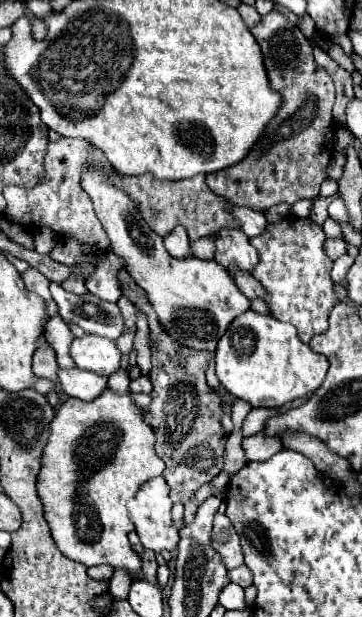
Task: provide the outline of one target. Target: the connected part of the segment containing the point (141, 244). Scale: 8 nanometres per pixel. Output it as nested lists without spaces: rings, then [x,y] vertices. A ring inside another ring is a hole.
[[[93,149],[89,159],[91,163],[83,173],[81,185],[91,197],[95,213],[109,235],[111,251],[123,261],[133,281],[147,293],[147,299],[157,313],[157,321],[167,335],[173,337],[173,341],[197,351],[215,351],[217,341],[223,337],[227,325],[249,309],[249,299],[233,285],[231,275],[217,261],[171,257],[163,247],[163,239],[153,233],[139,215],[137,205],[107,179],[105,171],[111,171],[111,165],[107,163],[105,155]]]

